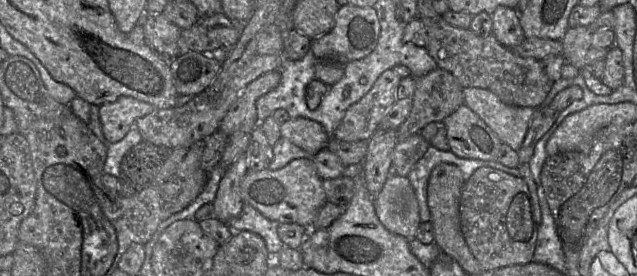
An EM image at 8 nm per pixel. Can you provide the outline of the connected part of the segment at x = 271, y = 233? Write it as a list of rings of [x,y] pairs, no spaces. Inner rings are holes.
[[[248,203],[243,204],[242,212],[226,223],[234,232],[251,231],[260,235],[270,254],[284,248],[284,243],[278,235],[277,221],[270,220]]]

